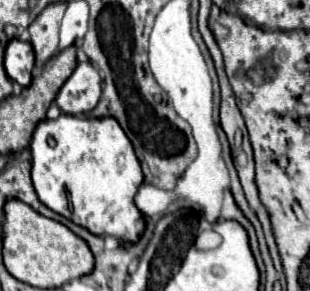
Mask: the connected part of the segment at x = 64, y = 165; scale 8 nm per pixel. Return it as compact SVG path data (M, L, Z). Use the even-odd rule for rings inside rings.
M61 114L55 120L43 120L33 134L31 156L33 186L47 208L97 236L139 240L145 220L133 198L145 178L131 142L115 118L83 120Z

